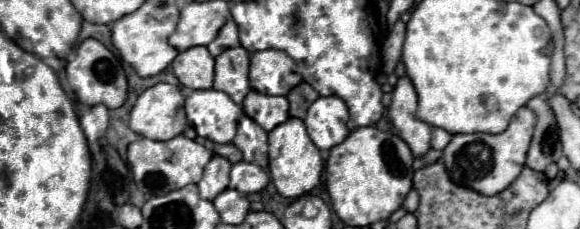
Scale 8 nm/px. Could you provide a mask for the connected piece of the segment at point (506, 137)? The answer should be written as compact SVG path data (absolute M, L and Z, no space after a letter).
M522 107L512 117L508 129L498 135L486 135L486 133L472 133L472 135L452 135L452 141L444 147L444 165L448 171L448 177L456 185L464 185L468 189L474 189L480 195L498 195L502 193L522 171L526 163L526 153L532 141L532 131L536 125L536 115Z

